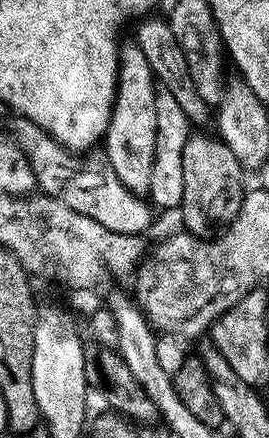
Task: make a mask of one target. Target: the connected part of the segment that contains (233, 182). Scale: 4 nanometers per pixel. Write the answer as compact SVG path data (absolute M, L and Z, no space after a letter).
M208 131L189 132L186 147L182 147L182 203L178 216L184 220L183 228L193 235L208 235L227 227L238 215L246 192L245 174L234 159L234 151L219 136L204 132Z

